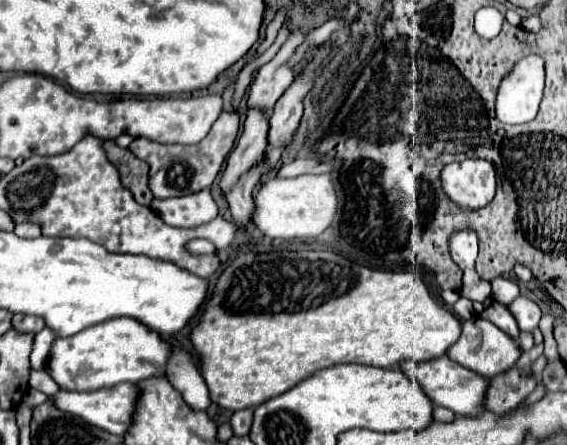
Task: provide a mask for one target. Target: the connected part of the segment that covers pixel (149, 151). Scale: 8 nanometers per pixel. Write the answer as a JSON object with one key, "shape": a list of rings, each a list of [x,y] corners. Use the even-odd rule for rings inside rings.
{"shape":[[[223,112],[219,120],[213,124],[209,134],[193,146],[183,146],[183,144],[157,144],[145,138],[135,138],[129,144],[129,150],[145,160],[149,164],[149,188],[153,192],[153,198],[165,200],[165,198],[175,198],[175,196],[185,196],[199,192],[203,188],[209,188],[213,180],[217,178],[219,170],[225,164],[227,154],[233,150],[235,138],[239,132],[239,116],[235,112]],[[163,170],[163,172],[161,172]]]}

